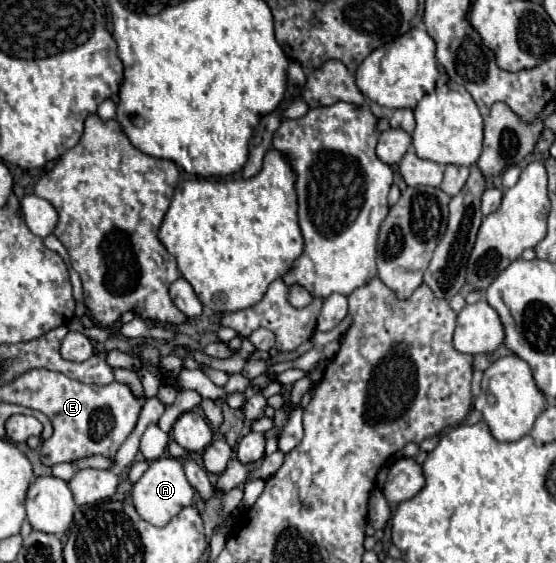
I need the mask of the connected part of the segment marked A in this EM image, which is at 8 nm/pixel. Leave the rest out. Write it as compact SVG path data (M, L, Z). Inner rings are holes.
M171 456L153 460L149 464L149 470L141 476L141 480L137 484L133 484L133 504L139 512L139 516L155 526L165 526L175 514L179 514L179 510L183 510L185 506L191 506L193 496L195 496L195 490L187 482L181 460L171 458Z

